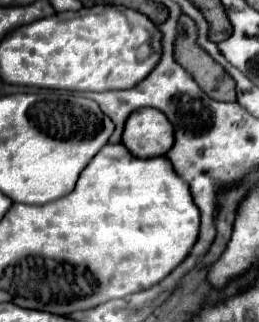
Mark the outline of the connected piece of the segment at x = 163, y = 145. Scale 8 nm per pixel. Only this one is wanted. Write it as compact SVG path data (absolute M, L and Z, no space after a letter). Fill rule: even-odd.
M137 109L123 129L123 145L135 157L161 157L173 147L173 125L155 109Z

